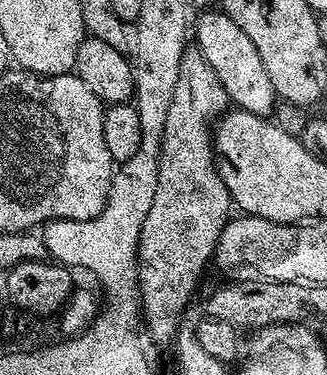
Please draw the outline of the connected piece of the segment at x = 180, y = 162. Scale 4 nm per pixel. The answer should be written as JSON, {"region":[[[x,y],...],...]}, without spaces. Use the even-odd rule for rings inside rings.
{"region":[[[197,49],[183,52],[181,73],[177,89],[173,89],[173,101],[169,105],[169,117],[165,117],[165,133],[159,154],[159,180],[157,193],[153,193],[153,205],[149,205],[149,217],[139,234],[139,298],[141,319],[145,331],[155,343],[174,344],[179,324],[185,319],[183,310],[195,295],[195,286],[203,270],[214,260],[215,247],[233,211],[231,194],[221,181],[215,148],[213,146],[213,124],[228,110],[229,100],[225,89],[217,81],[217,73],[205,61]]]}

